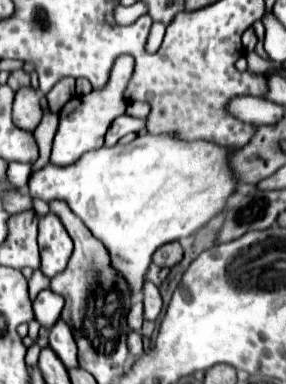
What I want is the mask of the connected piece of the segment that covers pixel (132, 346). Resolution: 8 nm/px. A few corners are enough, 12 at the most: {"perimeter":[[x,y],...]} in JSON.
{"perimeter":[[132,330],[128,334],[128,350],[132,358],[142,354],[142,336]]}

